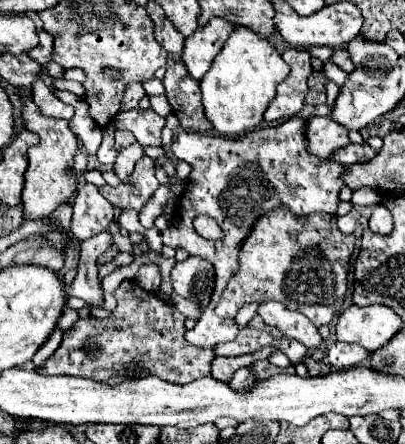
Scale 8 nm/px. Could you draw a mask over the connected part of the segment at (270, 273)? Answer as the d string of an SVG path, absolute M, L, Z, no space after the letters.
M285 206L269 210L253 224L249 236L241 242L239 268L229 278L229 284L223 290L223 298L219 300L215 312L221 318L235 318L237 310L247 302L261 304L261 302L277 300L277 302L285 302L285 306L289 306L291 310L305 314L315 326L329 324L343 306L353 252L355 252L355 234L343 234L335 224L333 214L325 214L325 212L309 214L309 218L301 222L301 218L297 218L291 210L285 210Z

